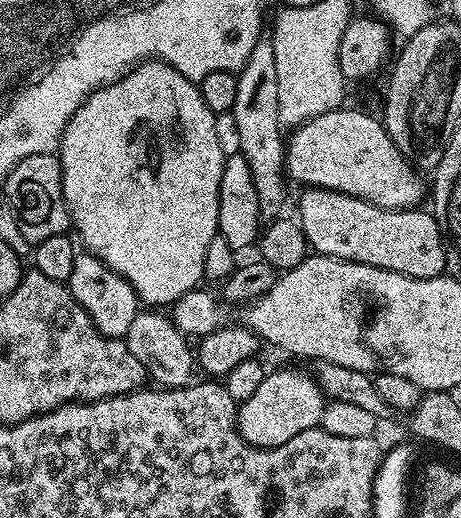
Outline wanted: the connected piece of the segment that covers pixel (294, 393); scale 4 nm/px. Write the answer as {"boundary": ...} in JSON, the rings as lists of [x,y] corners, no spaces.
{"boundary":[[[277,370],[273,374],[272,371],[266,373],[263,384],[259,384],[259,389],[248,400],[236,407],[237,430],[243,436],[243,440],[247,440],[253,446],[271,448],[279,444],[287,444],[287,440],[291,440],[291,436],[299,436],[299,432],[312,430],[320,423],[326,401],[325,394],[319,388],[319,384],[308,373],[300,374],[297,370]]]}

